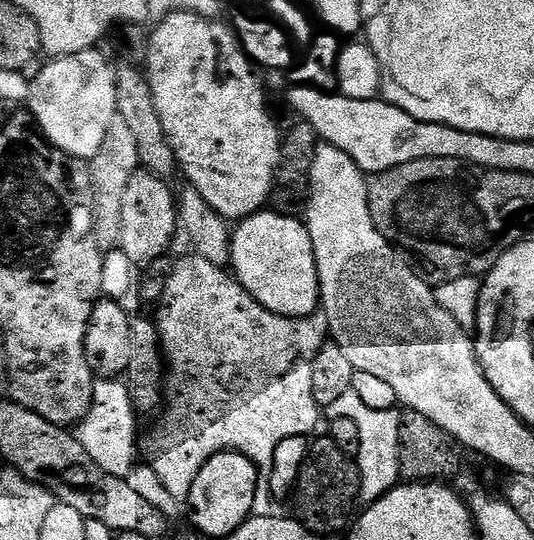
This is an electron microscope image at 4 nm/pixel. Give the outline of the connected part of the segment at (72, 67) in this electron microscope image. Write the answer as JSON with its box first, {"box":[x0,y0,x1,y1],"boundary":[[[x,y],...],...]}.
{"box":[26,48,118,162],"boundary":[[[93,48],[49,61],[50,64],[31,79],[26,101],[45,140],[60,148],[65,156],[77,156],[89,162],[98,154],[102,138],[118,114],[117,69],[100,50]]]}

